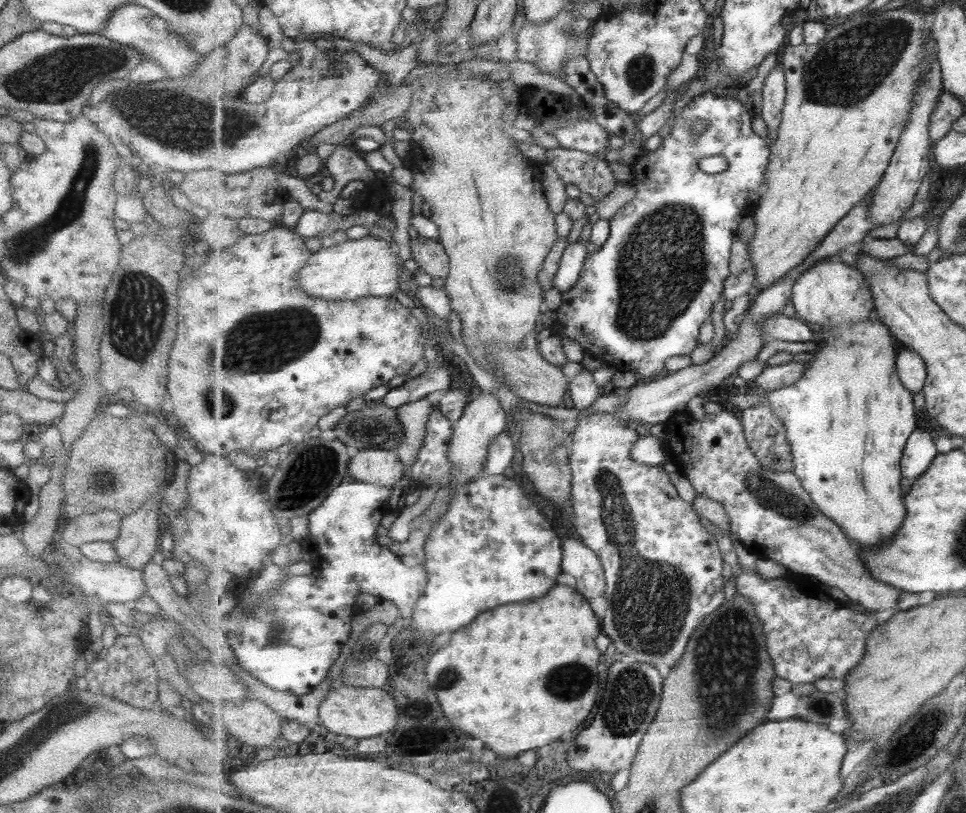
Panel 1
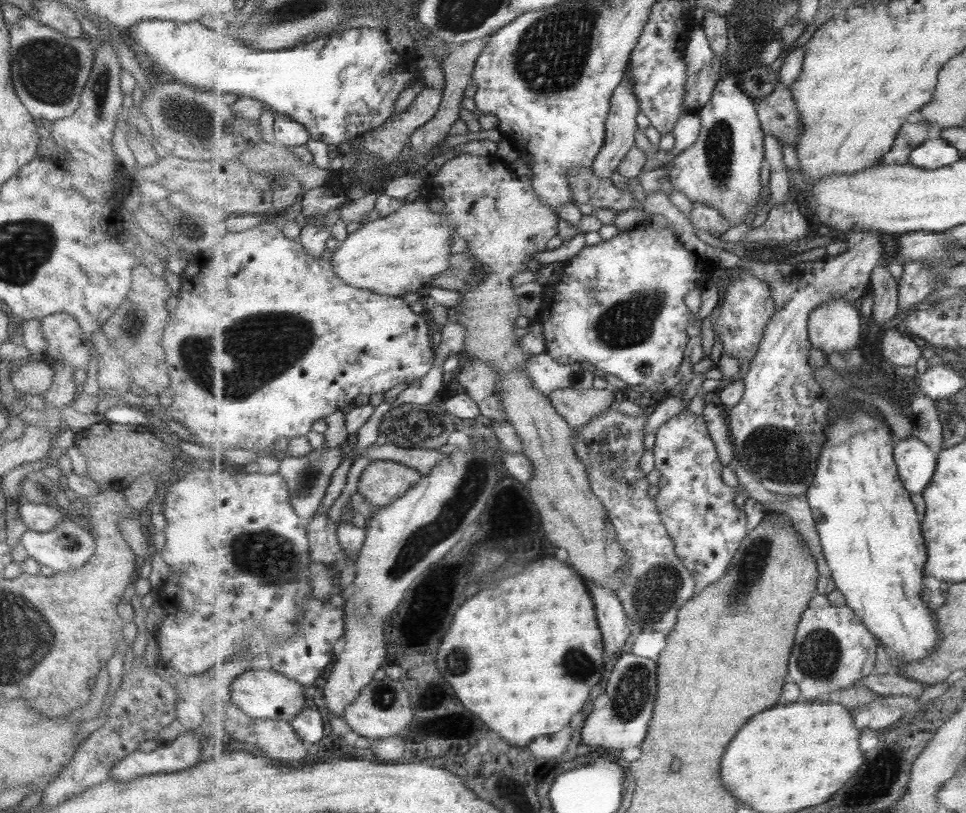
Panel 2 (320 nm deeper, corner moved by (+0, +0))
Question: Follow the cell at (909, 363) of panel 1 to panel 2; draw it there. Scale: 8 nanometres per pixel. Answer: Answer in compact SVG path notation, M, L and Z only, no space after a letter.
M898 328L885 330L882 338L883 357L897 366L915 366L921 358L919 348L911 337L901 334Z

